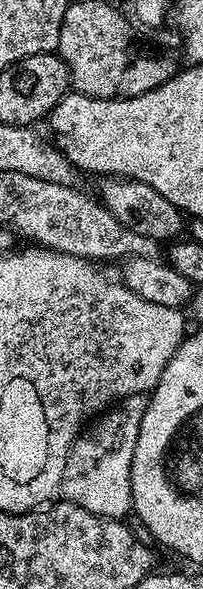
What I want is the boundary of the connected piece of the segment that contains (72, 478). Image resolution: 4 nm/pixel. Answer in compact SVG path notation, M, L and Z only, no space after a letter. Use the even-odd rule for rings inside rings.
M145 393L126 397L79 433L64 463L60 493L65 500L101 517L122 519L127 516L125 513L131 512L134 503L132 455L136 455L136 439L140 435L140 419L144 419L147 400Z

